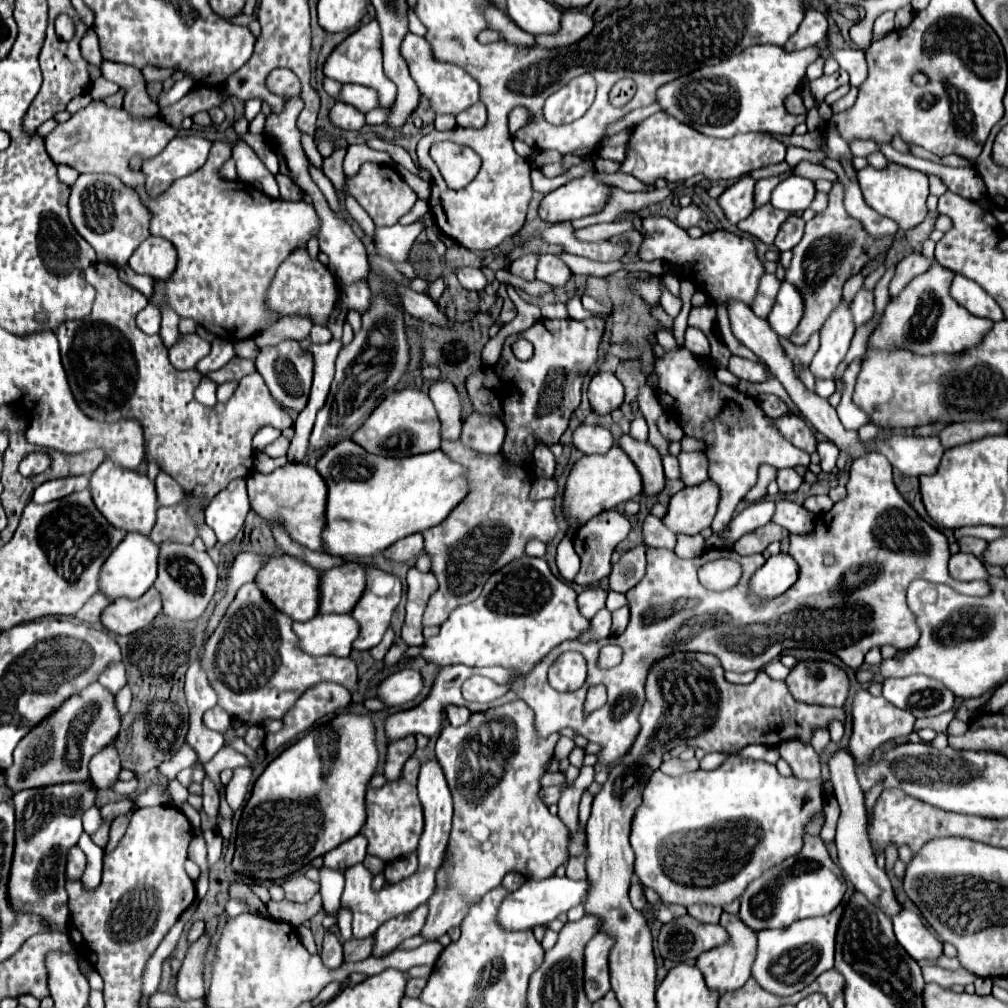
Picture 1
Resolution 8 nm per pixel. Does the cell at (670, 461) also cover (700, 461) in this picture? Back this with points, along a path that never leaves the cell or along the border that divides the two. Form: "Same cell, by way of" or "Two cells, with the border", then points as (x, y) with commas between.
Two cells, with the border (677, 457), (681, 471), (680, 482)

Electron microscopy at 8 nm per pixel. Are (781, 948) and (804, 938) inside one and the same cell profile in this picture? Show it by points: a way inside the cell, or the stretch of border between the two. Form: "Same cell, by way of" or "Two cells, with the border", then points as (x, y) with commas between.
Same cell, by way of (792, 941)

